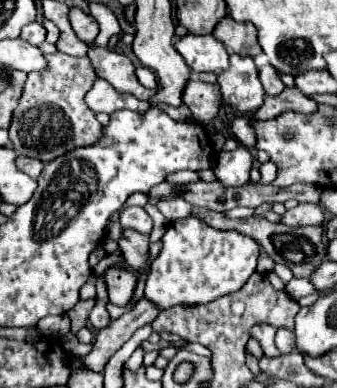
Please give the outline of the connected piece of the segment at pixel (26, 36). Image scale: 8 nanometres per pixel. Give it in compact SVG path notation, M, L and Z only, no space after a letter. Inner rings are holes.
M31 22L21 30L21 38L33 46L39 46L45 40L45 28L41 22Z

